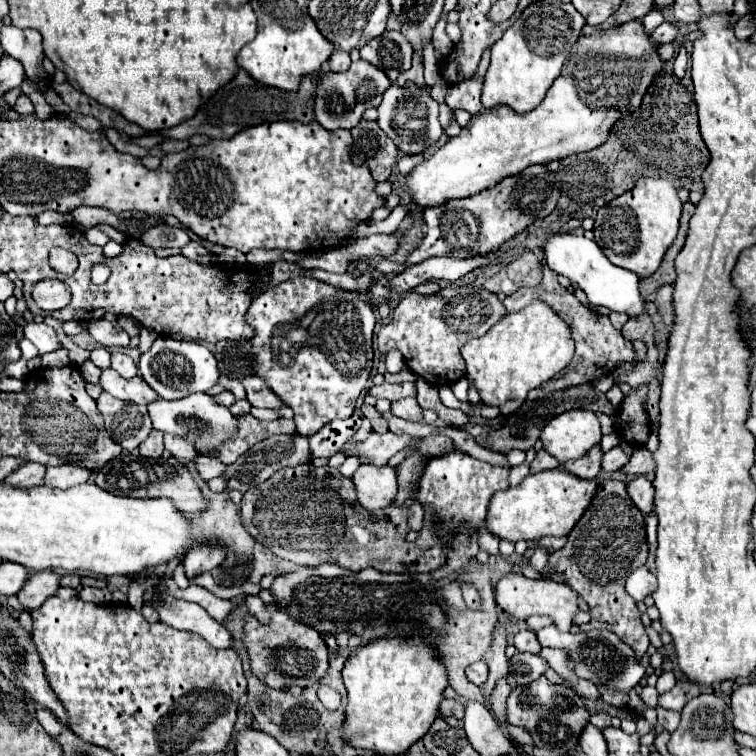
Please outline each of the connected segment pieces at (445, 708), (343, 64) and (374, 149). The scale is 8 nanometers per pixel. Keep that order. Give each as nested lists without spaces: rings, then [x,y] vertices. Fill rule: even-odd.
[[[443,700],[441,702],[441,716],[455,716],[455,718],[463,718],[463,712],[465,712],[465,706],[457,700]]]
[[[335,50],[333,56],[329,58],[329,68],[331,72],[345,72],[349,68],[351,60],[349,60],[349,54],[347,52],[341,52],[341,50]]]
[[[361,120],[353,130],[353,164],[369,166],[373,178],[383,182],[391,176],[391,168],[397,162],[399,148],[377,126],[377,122]]]

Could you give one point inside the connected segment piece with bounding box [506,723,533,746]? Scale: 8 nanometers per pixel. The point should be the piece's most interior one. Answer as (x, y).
(520, 735)

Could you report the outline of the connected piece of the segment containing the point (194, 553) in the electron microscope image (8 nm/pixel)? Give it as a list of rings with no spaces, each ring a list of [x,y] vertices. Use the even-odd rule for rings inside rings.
[[[197,542],[193,544],[193,550],[189,550],[189,554],[185,554],[183,558],[185,574],[189,580],[193,580],[197,574],[213,572],[215,568],[219,568],[223,560],[225,560],[225,548],[221,544]]]

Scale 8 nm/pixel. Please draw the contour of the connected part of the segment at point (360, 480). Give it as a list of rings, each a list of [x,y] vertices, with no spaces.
[[[359,466],[353,474],[357,502],[367,510],[391,506],[397,494],[397,476],[389,466]]]

